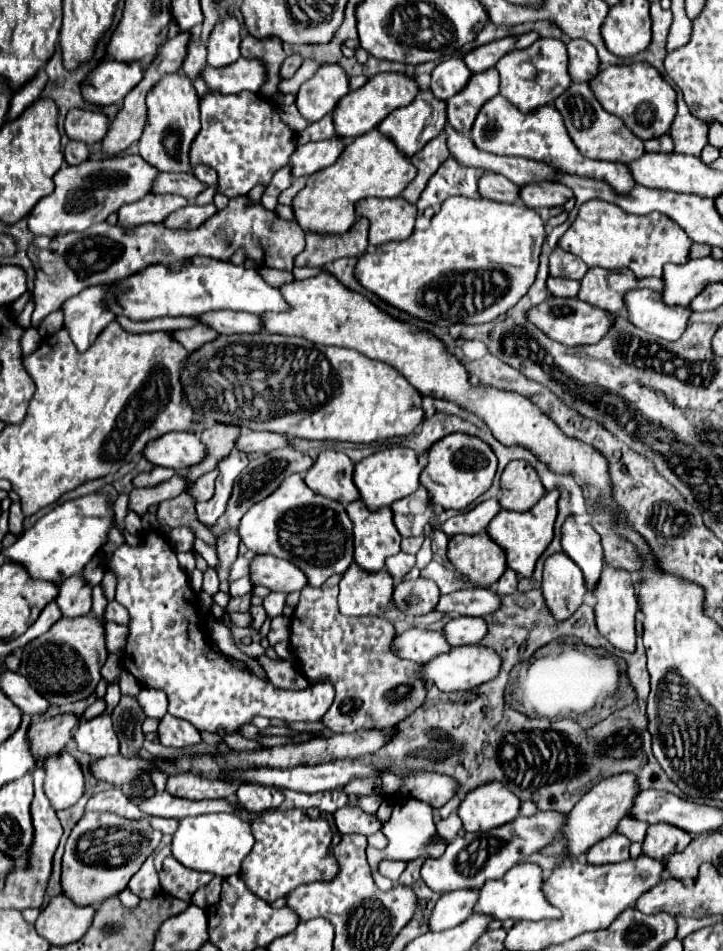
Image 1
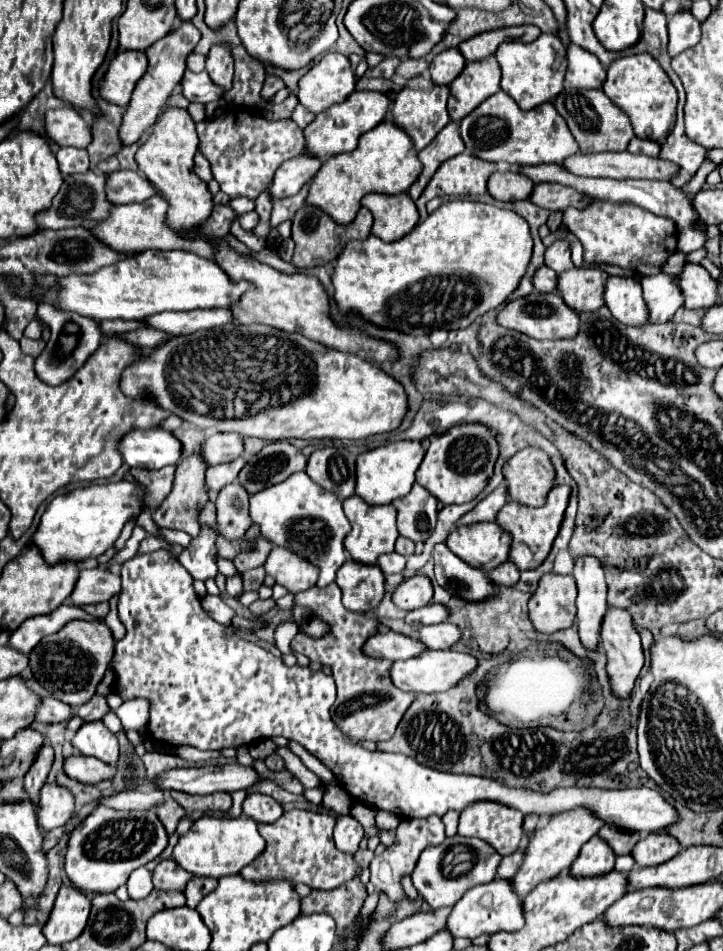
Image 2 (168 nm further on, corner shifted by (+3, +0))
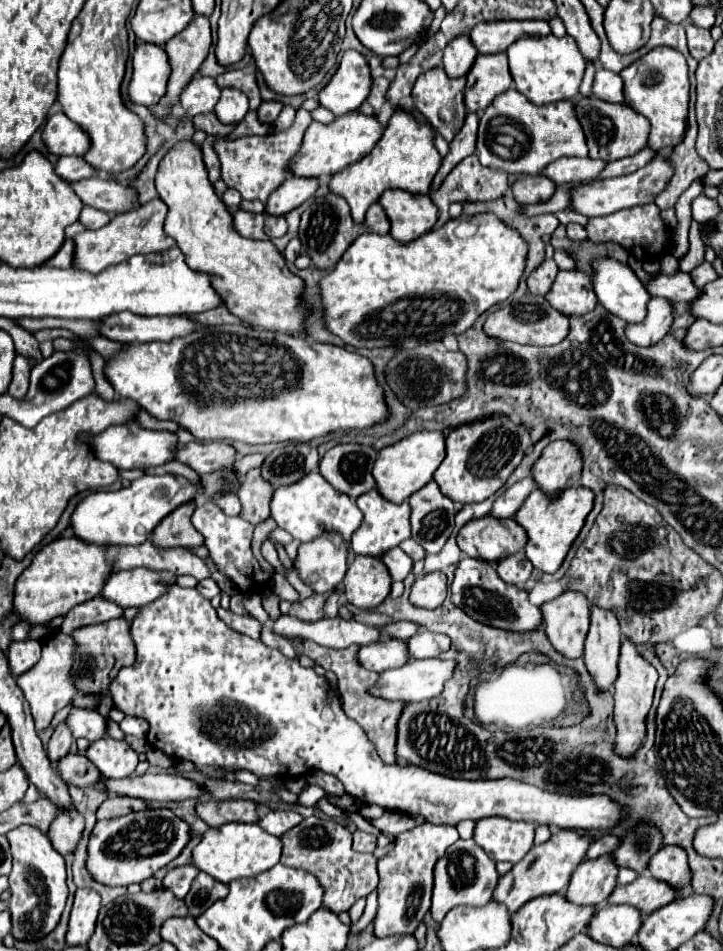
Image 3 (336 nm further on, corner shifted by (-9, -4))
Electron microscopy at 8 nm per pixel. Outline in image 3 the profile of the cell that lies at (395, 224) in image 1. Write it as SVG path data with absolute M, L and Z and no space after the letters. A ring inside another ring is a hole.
M400 188L386 190L380 200L390 218L390 234L400 242L410 242L428 232L438 220L438 208L430 196L412 194Z

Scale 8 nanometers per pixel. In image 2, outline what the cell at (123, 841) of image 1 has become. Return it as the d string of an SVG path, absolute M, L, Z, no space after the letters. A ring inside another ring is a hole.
M98 806L72 830L64 870L74 888L92 894L108 894L126 884L136 868L154 860L166 844L168 834L156 812L120 812L108 806Z

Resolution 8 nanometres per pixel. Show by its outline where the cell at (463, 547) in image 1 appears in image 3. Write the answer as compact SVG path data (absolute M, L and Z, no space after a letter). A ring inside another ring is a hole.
M482 516L460 528L456 540L466 556L498 562L504 556L520 552L526 546L528 536L514 518Z

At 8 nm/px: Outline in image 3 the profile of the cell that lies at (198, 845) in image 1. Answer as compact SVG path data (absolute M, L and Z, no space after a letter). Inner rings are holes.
M224 824L220 828L208 828L200 840L200 844L192 852L192 860L198 870L210 874L222 884L230 884L232 880L244 876L256 876L260 872L270 870L280 862L282 840L264 832L258 824Z

